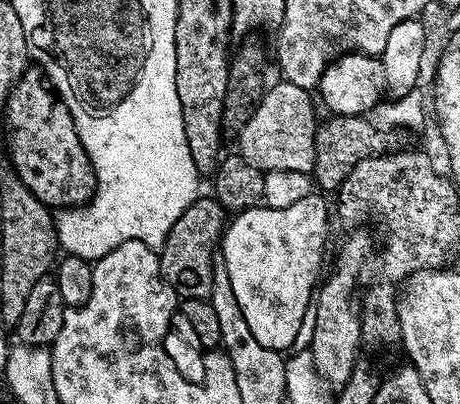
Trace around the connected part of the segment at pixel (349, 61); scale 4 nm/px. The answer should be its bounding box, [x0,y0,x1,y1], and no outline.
[317,18,424,116]

